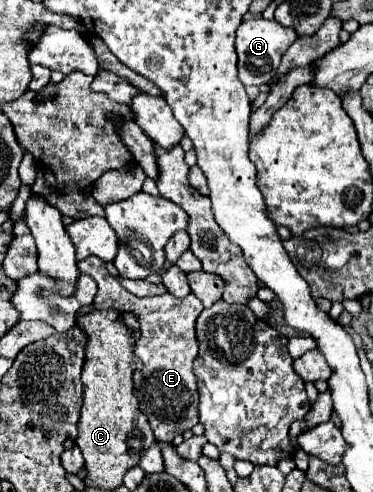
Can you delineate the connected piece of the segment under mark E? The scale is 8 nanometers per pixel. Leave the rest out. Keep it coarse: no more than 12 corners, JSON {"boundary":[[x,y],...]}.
{"boundary":[[96,256],[96,310],[134,312],[132,376],[156,440],[198,424],[192,292],[148,298],[116,284]]}

